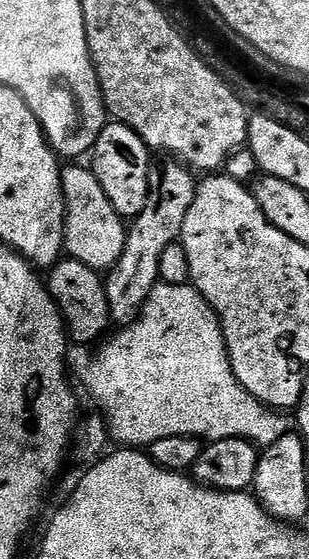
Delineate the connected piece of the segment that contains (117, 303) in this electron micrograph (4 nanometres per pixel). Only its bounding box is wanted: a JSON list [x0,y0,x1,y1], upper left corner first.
[104,157,197,325]

